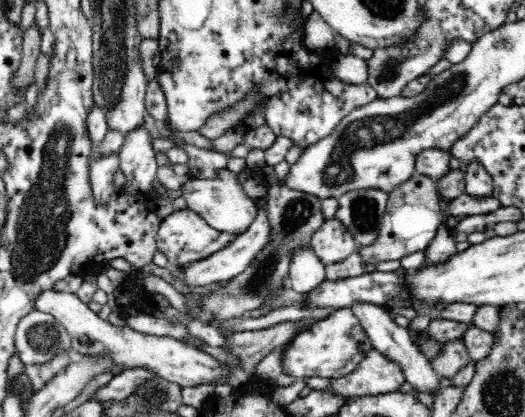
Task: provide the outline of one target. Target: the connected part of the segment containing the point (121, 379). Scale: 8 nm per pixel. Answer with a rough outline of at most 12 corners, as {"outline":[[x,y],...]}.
{"outline":[[125,370],[97,389],[97,401],[124,400],[157,374]]}

